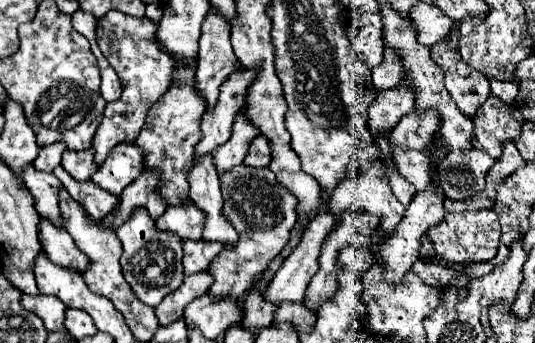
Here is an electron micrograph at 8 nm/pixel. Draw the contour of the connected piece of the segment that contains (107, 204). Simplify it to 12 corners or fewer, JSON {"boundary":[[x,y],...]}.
{"boundary":[[62,166],[54,176],[80,202],[92,222],[120,202],[90,180],[76,182]]}

